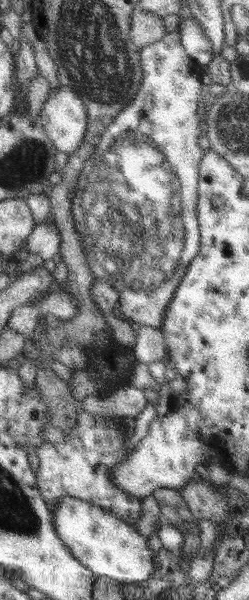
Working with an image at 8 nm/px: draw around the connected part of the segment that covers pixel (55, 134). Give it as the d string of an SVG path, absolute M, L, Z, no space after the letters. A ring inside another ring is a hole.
M59 84L54 92L51 91L38 119L56 150L69 156L82 144L87 131L87 110L83 100L70 87Z

